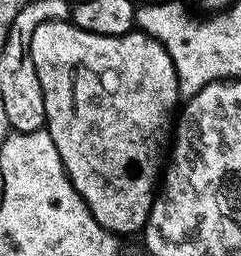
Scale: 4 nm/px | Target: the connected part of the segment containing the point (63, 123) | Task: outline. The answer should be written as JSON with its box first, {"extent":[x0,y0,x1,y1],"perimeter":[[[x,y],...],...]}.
{"extent":[31,20,181,236],"perimeter":[[[64,20],[37,24],[37,32],[33,32],[31,59],[33,68],[37,72],[37,80],[41,80],[41,92],[45,96],[45,116],[47,117],[45,129],[49,132],[53,144],[57,144],[61,164],[69,176],[71,187],[79,193],[79,202],[91,213],[93,220],[97,220],[97,224],[101,224],[110,234],[116,236],[138,235],[146,226],[149,212],[155,203],[157,187],[160,185],[161,175],[165,170],[165,155],[168,153],[169,143],[173,138],[173,123],[177,118],[177,107],[181,102],[179,80],[169,52],[162,43],[147,33],[132,32],[123,34],[120,38],[97,36],[93,32],[85,32],[81,28],[77,28],[75,23],[70,20]]]}

